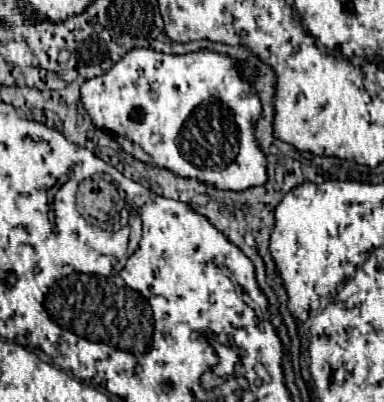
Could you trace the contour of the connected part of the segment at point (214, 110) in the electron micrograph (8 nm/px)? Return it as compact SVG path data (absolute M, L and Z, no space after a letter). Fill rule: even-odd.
M132 49L102 77L84 81L80 93L94 127L112 133L126 153L146 165L170 169L170 173L178 173L178 177L190 177L216 189L244 191L266 183L266 157L254 139L254 123L262 107L228 55L212 51L166 55L150 49Z

